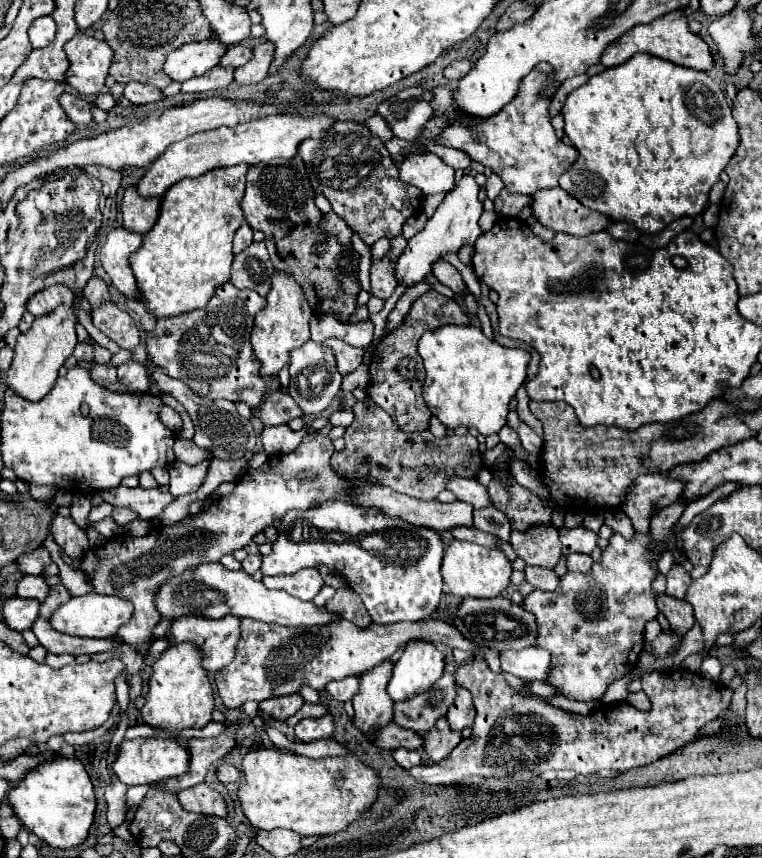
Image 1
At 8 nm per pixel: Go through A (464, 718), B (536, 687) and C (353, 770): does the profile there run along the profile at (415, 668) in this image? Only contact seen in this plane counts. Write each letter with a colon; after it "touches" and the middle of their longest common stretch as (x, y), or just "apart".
A: apart
B: apart
C: apart

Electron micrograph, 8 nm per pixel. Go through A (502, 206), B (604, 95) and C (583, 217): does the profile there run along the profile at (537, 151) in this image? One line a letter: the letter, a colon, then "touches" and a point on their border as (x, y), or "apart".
A: touches (517, 192)
B: touches (571, 165)
C: touches (545, 188)

